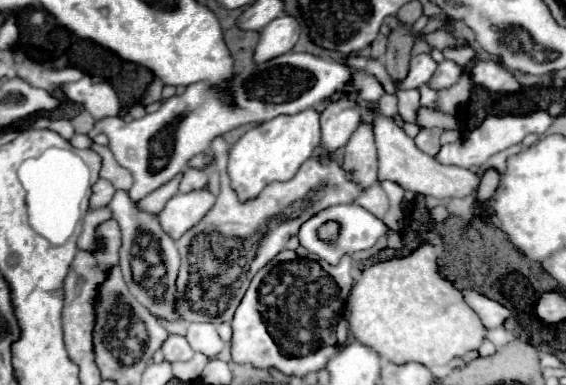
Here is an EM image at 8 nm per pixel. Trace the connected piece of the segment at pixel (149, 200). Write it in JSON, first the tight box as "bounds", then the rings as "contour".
{"bounds":[139,174,181,214],"contour":[[[179,174],[179,176],[175,176],[171,182],[167,182],[165,186],[157,188],[157,190],[155,190],[153,194],[149,194],[147,198],[143,198],[143,200],[139,202],[139,208],[143,208],[143,210],[147,210],[147,212],[157,214],[157,212],[165,206],[165,202],[167,202],[173,194],[177,194],[179,180],[181,180],[181,174]]]}

